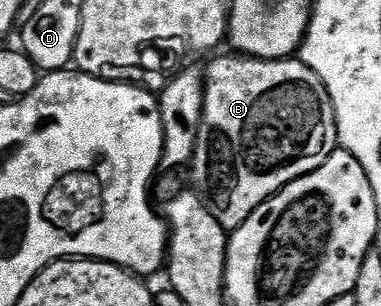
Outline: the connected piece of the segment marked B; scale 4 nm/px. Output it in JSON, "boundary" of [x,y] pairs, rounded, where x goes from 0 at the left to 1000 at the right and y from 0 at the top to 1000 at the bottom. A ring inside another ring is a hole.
{"boundary":[[[638,180],[606,183],[609,186],[577,186],[570,199],[556,199],[549,212],[541,212],[530,402],[520,428],[520,467],[509,480],[509,507],[499,529],[499,556],[504,552],[501,614],[512,621],[517,641],[535,660],[538,676],[549,683],[551,703],[596,755],[622,748],[688,660],[701,657],[706,644],[722,644],[724,634],[732,631],[738,618],[748,618],[764,592],[782,585],[793,572],[803,572],[814,559],[824,559],[835,546],[845,546],[845,533],[856,533],[856,520],[864,507],[882,497],[887,484],[882,454],[882,379],[877,376],[877,350],[866,337],[866,310],[845,271],[845,258],[835,258],[835,245],[824,245],[824,232],[814,232],[814,219],[803,219],[795,199],[785,193],[693,199],[685,186],[643,186]]]}

